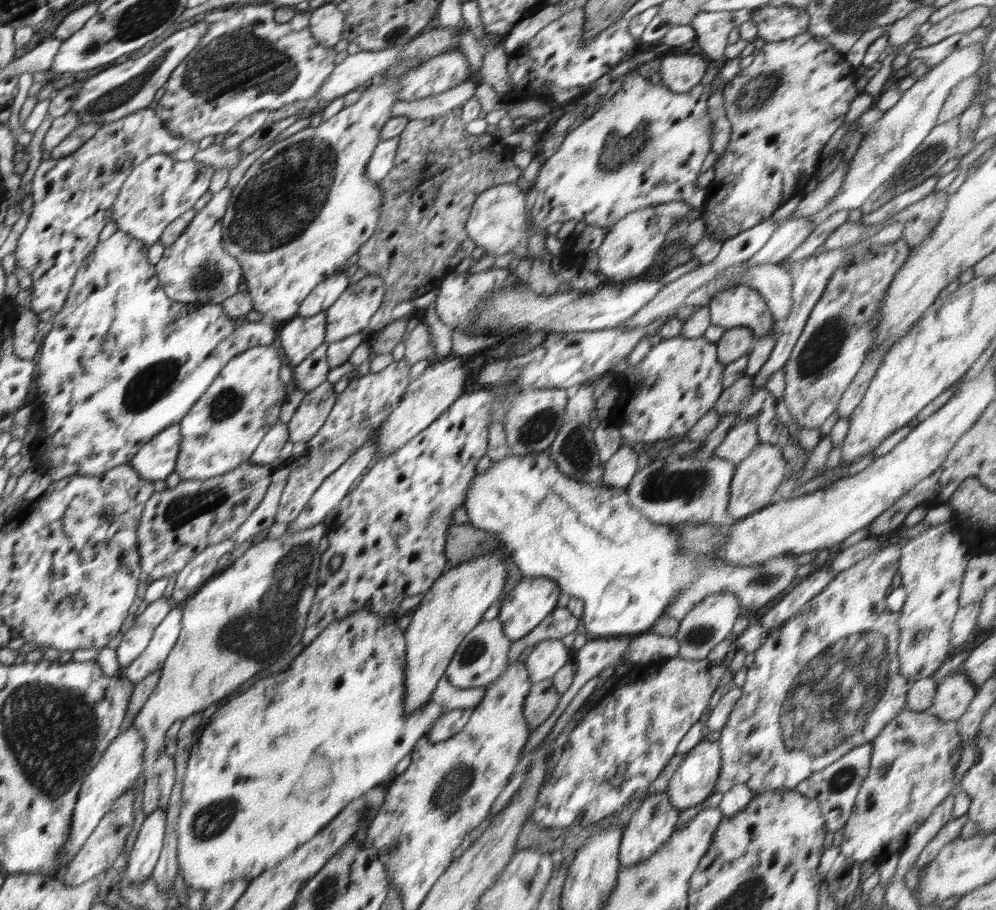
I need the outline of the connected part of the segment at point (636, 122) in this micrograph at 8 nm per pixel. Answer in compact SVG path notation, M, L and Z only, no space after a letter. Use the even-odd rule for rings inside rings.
M635 70L626 75L624 84L620 86L620 89L604 106L600 107L595 114L589 114L588 120L582 122L578 128L574 128L572 132L569 132L562 146L558 148L558 152L553 156L550 156L545 162L538 177L536 177L534 187L536 188L536 201L531 209L532 224L537 229L546 229L554 223L565 223L570 220L585 221L587 225L594 227L602 227L610 230L614 228L614 224L618 224L626 215L630 212L634 212L639 208L654 207L657 204L669 203L672 201L688 201L689 198L695 193L698 188L695 186L695 180L700 176L700 170L707 157L712 152L712 121L710 121L710 115L708 115L708 98L712 94L712 88L714 88L714 82L706 86L698 84L694 89L688 90L684 93L674 93L666 86L658 84L652 84L649 81L645 81L640 74Z

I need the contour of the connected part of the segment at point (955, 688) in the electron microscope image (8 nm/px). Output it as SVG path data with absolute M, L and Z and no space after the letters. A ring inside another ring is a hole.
M960 670L950 673L937 684L931 715L943 721L957 721L966 713L977 689L966 673Z

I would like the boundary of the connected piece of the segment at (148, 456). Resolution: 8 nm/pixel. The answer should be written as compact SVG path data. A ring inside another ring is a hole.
M179 423L171 424L163 428L142 452L137 452L129 462L137 472L146 480L167 480L168 476L175 471L182 437Z

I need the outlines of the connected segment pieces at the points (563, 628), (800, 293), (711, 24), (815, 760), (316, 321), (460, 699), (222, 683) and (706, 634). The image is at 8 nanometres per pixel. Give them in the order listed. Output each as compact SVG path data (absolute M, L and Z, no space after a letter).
M554 608L554 612L538 623L538 627L534 628L530 634L526 634L520 641L511 642L509 651L507 652L507 663L509 666L517 662L520 653L528 646L536 645L544 640L562 639L572 634L572 632L581 631L581 619L570 614L566 608Z
M896 222L896 224L890 224L882 230L873 233L868 236L862 242L852 244L850 246L832 249L829 251L823 251L818 255L810 255L798 262L785 262L785 260L779 261L778 264L788 269L790 273L793 285L792 285L792 306L789 316L786 317L779 325L779 336L776 344L772 349L770 358L763 364L762 369L751 378L753 381L753 388L758 390L759 388L766 388L768 377L772 376L774 372L782 369L786 362L788 362L790 353L793 351L794 345L797 343L799 336L801 335L802 329L807 323L810 311L814 308L817 300L822 296L825 289L825 284L830 280L832 273L836 270L837 266L840 266L841 262L850 258L854 253L861 251L868 245L881 245L886 243L896 242L901 239L902 232L904 231L904 224L902 222Z
M751 9L736 11L701 12L691 22L695 30L696 44L702 50L703 57L716 64L716 68L725 65L723 55L727 47L727 36L743 22L751 20Z
M890 541L880 546L854 564L848 570L843 570L835 576L834 580L822 590L818 596L814 596L800 611L791 616L783 626L762 642L760 648L755 651L752 666L748 667L744 685L741 687L741 697L730 712L727 722L723 726L722 734L717 741L721 752L721 769L718 782L711 792L711 796L721 792L728 792L734 785L748 785L756 794L778 789L794 789L797 784L806 780L813 772L822 770L842 758L857 746L871 743L878 733L894 719L900 712L906 709L906 698L910 681L899 673L900 661L898 656L898 644L900 630L898 630L899 612L890 612L886 609L886 592L892 585L894 575L899 568L901 557L901 545Z
M325 311L314 316L294 316L288 320L278 338L290 367L298 366L318 346L325 343L326 325Z
M444 675L436 685L430 700L442 708L444 714L456 708L474 709L485 696L485 687L456 688Z
M324 523L315 524L306 530L289 530L278 538L264 538L256 545L248 547L232 566L215 574L198 592L184 603L181 618L181 632L177 642L169 652L157 687L146 700L142 710L133 718L132 727L137 728L146 737L145 786L142 798L142 815L156 809L166 811L167 802L172 792L172 774L174 768L156 768L156 758L165 750L166 731L176 720L184 720L196 712L203 712L212 704L222 700L235 688L239 688L248 678L267 668L278 658L284 657L291 648L302 640L306 628L308 613L312 607L318 588L318 576L322 553L318 544L327 534Z
M715 594L709 596L696 608L692 608L686 616L679 621L680 628L673 638L678 641L678 654L682 658L702 660L708 656L712 648L716 647L726 635L731 633L736 619L741 615L738 598L731 594Z

